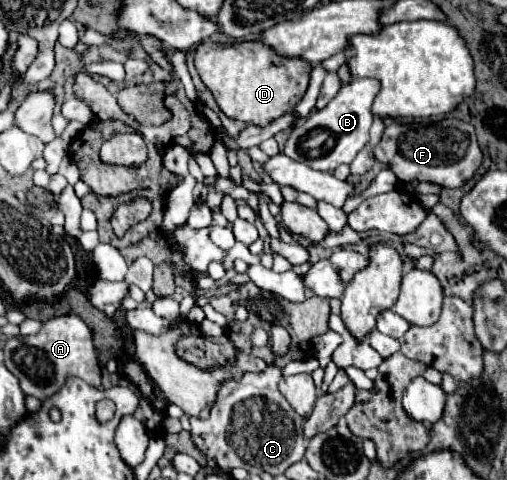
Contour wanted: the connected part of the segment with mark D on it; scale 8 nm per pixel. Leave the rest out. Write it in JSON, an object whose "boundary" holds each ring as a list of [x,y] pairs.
{"boundary":[[[199,44],[195,50],[195,68],[227,118],[255,126],[267,126],[271,120],[293,110],[309,86],[307,62],[299,58],[287,58],[285,64],[259,62],[253,54],[247,56],[237,46]]]}

